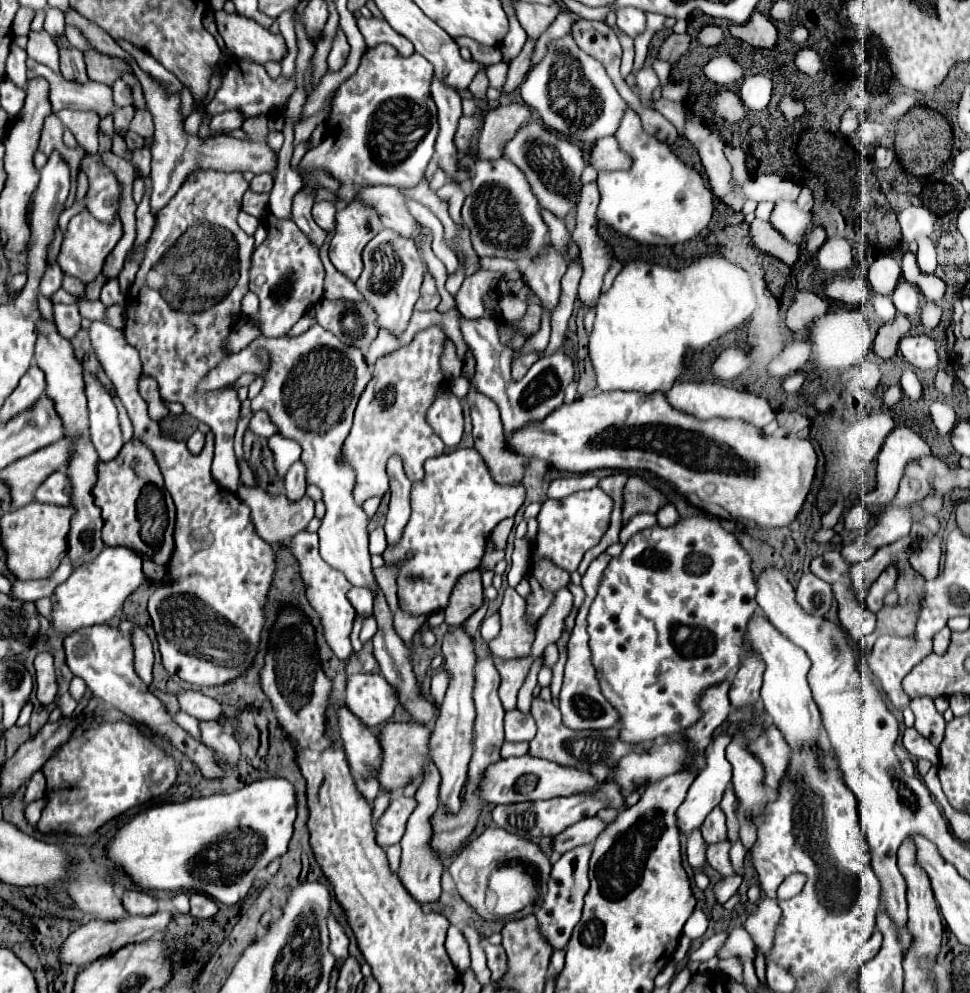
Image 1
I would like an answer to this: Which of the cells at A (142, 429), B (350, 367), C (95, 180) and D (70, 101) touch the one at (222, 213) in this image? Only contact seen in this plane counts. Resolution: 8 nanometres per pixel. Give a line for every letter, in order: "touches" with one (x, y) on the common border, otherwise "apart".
A: touches (211, 464)
B: touches (204, 375)
C: apart
D: apart

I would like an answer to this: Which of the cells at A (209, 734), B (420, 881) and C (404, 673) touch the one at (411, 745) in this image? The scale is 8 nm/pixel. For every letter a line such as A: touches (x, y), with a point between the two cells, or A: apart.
A: apart
B: touches (424, 769)
C: touches (418, 722)

